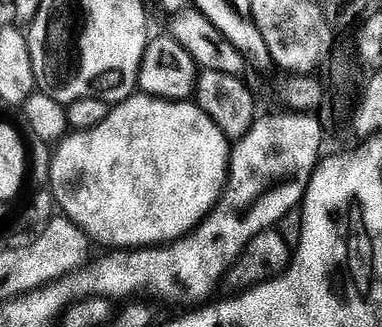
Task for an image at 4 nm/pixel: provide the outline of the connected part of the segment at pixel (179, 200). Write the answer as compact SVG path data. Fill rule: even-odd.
M134 95L114 104L107 119L91 131L70 132L53 153L51 188L60 212L75 222L90 242L113 251L161 247L197 228L209 216L207 207L225 190L231 142L203 110L189 101L160 101Z

